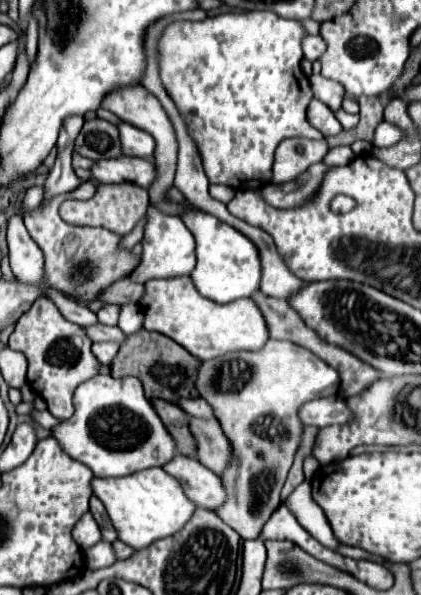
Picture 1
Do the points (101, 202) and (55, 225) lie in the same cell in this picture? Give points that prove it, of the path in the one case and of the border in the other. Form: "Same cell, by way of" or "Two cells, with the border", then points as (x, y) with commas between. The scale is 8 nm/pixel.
Two cells, with the border (64, 198), (59, 212), (68, 223), (103, 227), (124, 235)

